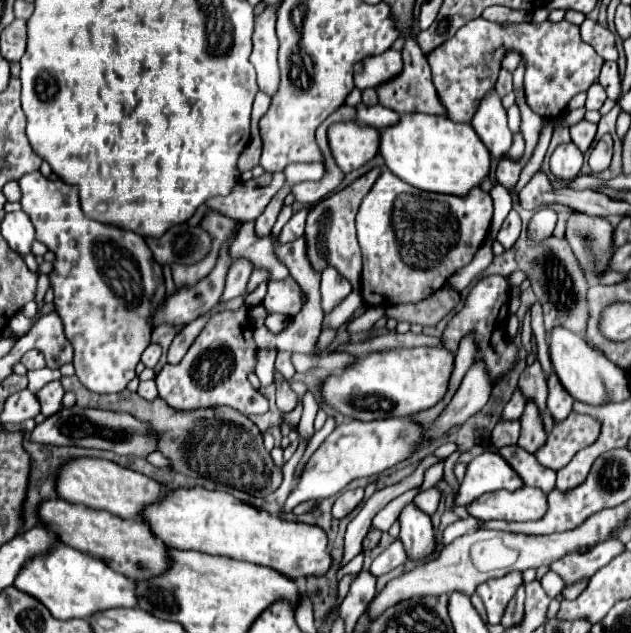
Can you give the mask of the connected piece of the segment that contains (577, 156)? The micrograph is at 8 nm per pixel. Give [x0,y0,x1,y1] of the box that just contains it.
[551,143,583,181]

